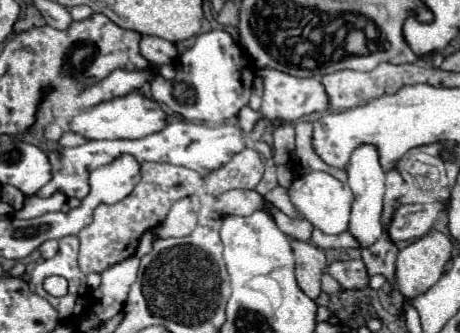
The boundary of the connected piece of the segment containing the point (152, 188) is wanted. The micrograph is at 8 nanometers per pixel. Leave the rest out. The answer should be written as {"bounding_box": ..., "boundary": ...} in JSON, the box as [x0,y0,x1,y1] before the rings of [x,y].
{"bounding_box":[79,162,203,274],"boundary":[[[145,162],[141,166],[141,180],[133,188],[133,192],[117,204],[97,206],[95,214],[93,214],[93,222],[79,232],[79,242],[81,242],[79,268],[81,268],[81,272],[85,272],[85,274],[99,272],[101,274],[105,268],[131,258],[139,246],[141,236],[165,220],[173,202],[195,194],[195,190],[201,186],[201,182],[203,182],[201,174],[197,174],[189,168]]]}

